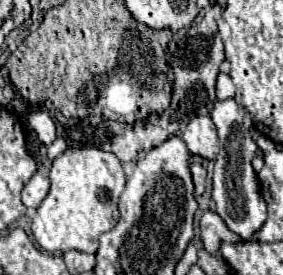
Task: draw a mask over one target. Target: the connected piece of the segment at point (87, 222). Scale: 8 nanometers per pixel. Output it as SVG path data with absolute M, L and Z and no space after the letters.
M67 148L49 170L51 190L31 220L37 244L47 252L95 252L99 236L117 224L117 202L125 188L125 172L115 154L97 148Z

